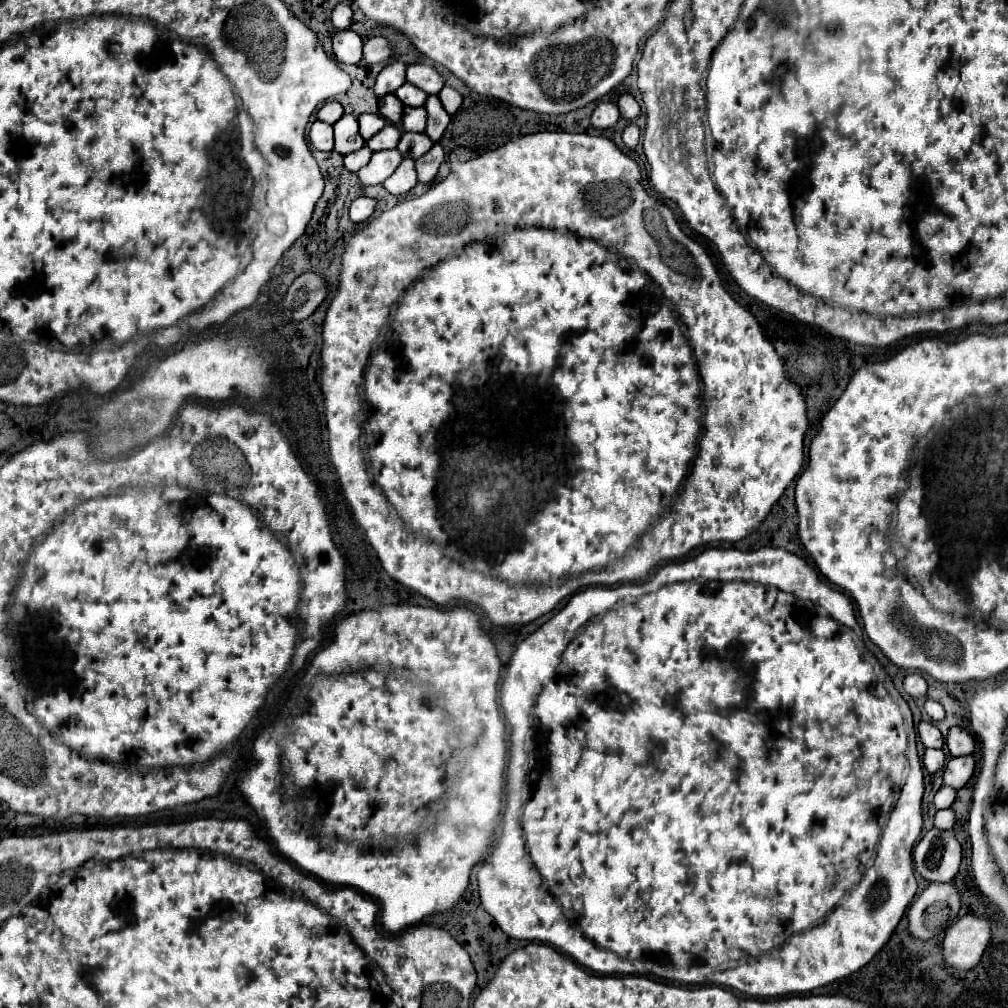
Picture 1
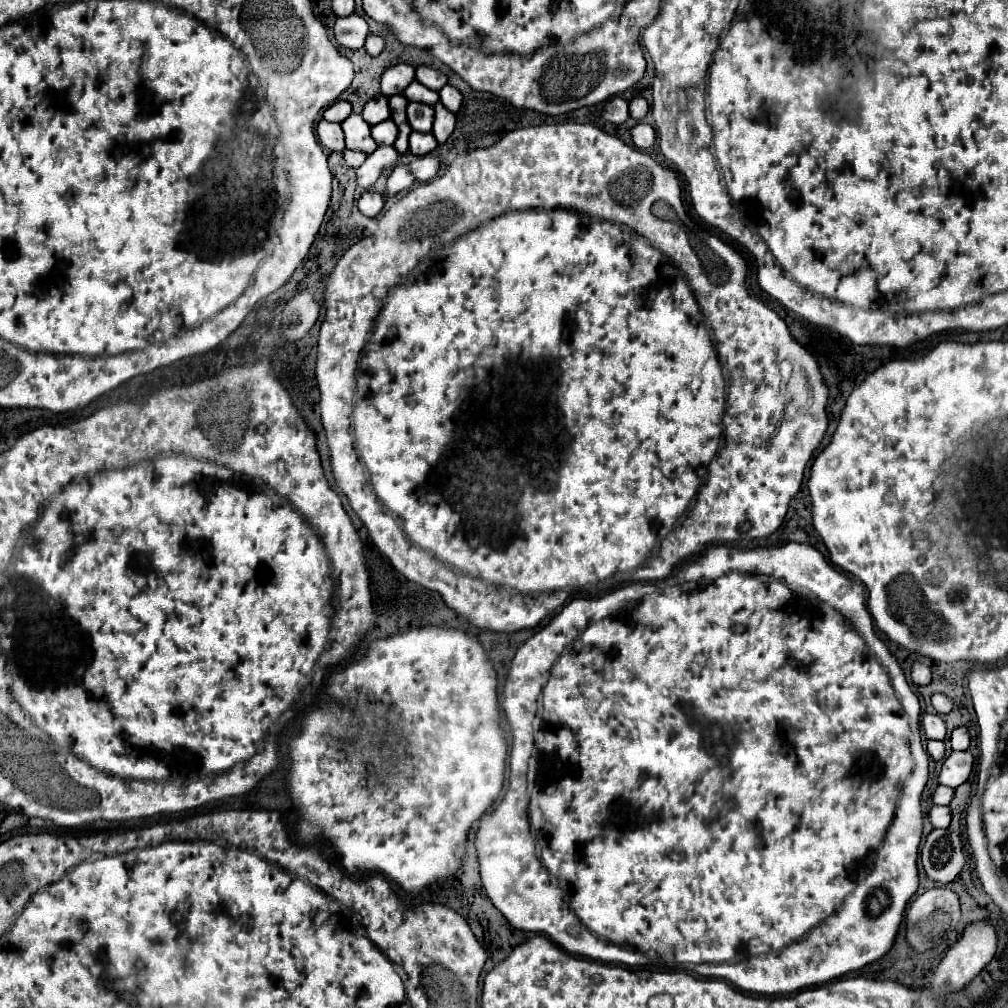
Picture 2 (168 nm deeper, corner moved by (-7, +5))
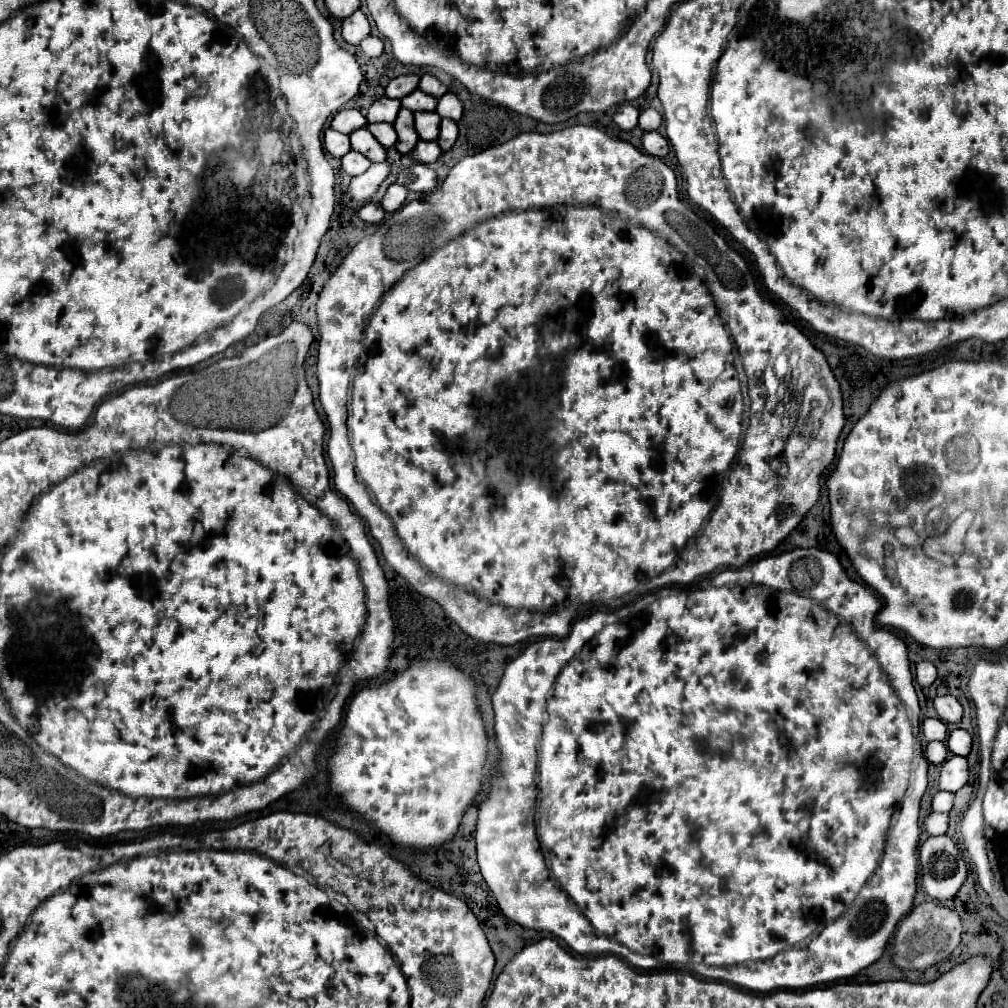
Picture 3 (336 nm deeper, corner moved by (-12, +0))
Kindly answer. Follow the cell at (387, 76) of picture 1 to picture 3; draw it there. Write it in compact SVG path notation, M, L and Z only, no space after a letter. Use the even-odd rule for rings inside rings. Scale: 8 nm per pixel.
M416 74L398 76L398 78L390 80L390 84L386 86L386 96L402 100L404 96L408 96L410 92L414 92L418 88L418 80L420 80L420 76L416 76Z

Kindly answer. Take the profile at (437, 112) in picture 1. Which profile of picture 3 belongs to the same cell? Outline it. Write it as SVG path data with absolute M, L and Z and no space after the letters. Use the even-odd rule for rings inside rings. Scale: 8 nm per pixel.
M442 118L442 124L440 124L440 136L438 136L438 144L442 150L450 150L452 144L456 142L458 138L458 124L448 120L448 118Z

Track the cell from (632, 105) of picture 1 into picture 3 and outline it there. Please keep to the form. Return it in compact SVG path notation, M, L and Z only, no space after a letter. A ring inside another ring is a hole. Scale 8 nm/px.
M646 108L646 110L642 110L642 112L640 112L638 126L640 126L644 132L658 130L658 128L660 128L660 122L662 122L662 116L660 116L654 108Z

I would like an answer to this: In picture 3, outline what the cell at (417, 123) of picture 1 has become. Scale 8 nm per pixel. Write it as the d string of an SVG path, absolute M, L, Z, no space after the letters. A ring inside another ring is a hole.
M414 112L416 132L420 140L436 140L440 134L440 116L436 112Z

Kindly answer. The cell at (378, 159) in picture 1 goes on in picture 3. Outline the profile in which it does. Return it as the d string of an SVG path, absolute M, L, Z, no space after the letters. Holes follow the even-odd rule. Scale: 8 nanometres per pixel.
M388 160L372 164L364 174L352 178L352 184L350 184L352 196L360 202L368 202L374 196L374 192L378 190L378 186L386 180L388 174L390 174L390 162Z

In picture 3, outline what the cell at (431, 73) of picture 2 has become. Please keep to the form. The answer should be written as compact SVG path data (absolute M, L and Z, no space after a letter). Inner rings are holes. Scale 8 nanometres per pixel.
M424 74L424 76L420 78L420 86L418 86L418 88L424 90L426 94L436 96L436 98L440 98L440 96L444 96L444 94L448 92L448 88L446 88L436 76L432 76L432 74Z

